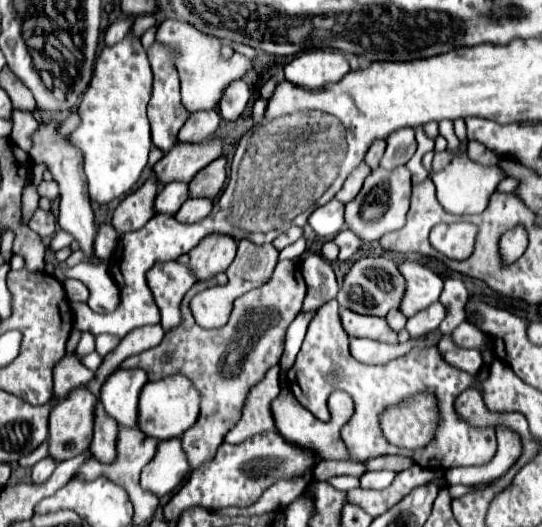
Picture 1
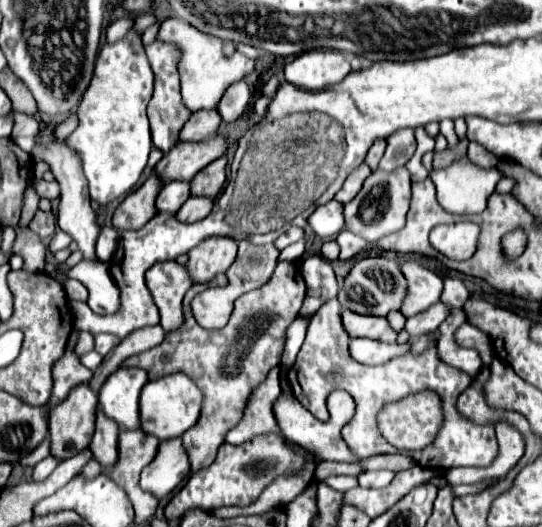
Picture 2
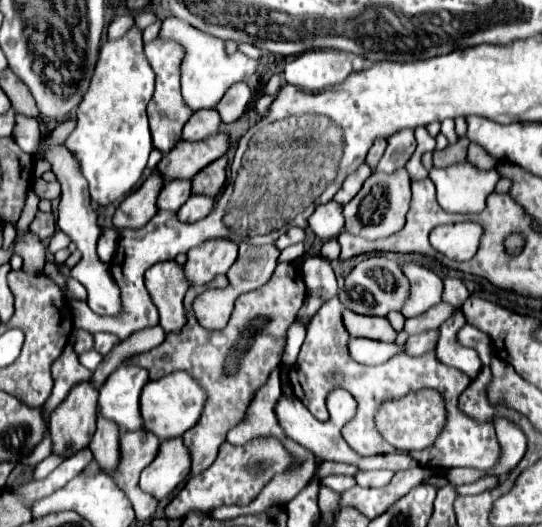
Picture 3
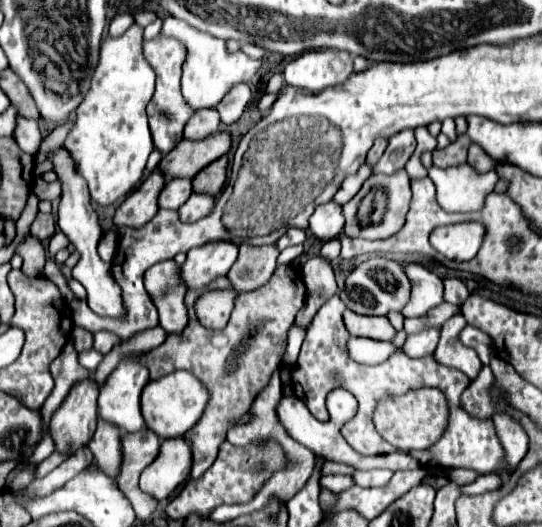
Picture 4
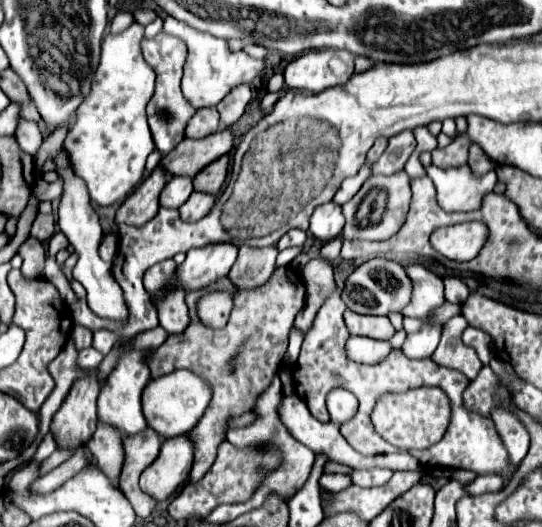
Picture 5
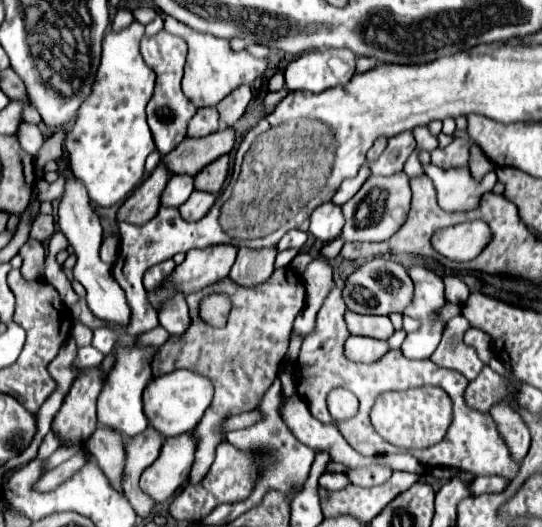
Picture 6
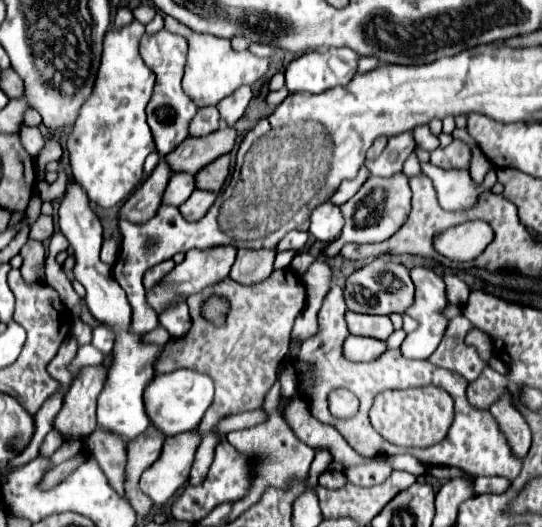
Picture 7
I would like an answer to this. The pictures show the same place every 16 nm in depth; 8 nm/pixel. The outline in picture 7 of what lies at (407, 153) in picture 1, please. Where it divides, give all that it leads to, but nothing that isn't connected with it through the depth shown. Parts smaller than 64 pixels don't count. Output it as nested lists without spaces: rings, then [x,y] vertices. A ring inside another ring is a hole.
[[[412,132],[396,134],[388,138],[386,150],[376,160],[366,162],[366,166],[374,176],[392,176],[402,170],[402,164],[414,152],[414,148],[416,148],[416,140]]]

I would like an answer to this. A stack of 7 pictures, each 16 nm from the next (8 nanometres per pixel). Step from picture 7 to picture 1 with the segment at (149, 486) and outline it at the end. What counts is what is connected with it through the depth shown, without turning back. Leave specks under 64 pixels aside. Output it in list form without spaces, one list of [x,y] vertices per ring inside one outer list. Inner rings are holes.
[[[180,438],[162,440],[156,448],[156,456],[142,470],[140,484],[144,490],[150,490],[158,498],[162,498],[186,478],[188,470],[190,466],[184,456]]]

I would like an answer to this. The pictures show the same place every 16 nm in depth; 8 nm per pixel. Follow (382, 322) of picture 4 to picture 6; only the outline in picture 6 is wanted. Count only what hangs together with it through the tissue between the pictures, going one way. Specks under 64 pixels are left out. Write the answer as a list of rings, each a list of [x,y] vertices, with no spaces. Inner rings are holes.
[[[347,310],[344,319],[351,335],[388,340],[394,334],[388,316],[361,315]]]

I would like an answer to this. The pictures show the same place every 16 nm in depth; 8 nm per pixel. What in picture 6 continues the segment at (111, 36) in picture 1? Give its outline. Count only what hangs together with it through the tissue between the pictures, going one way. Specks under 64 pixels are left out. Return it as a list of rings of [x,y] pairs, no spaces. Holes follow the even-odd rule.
[[[118,10],[116,18],[112,20],[112,32],[120,32],[124,28],[128,28],[128,24],[132,24],[134,18],[132,18],[132,12],[128,10]]]

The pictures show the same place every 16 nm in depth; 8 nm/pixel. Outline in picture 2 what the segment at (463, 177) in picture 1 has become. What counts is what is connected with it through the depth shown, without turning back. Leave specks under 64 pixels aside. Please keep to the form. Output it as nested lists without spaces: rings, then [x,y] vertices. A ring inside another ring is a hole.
[[[442,120],[440,122],[440,134],[448,140],[450,148],[454,148],[458,144],[458,136],[454,134],[454,122],[452,120]],[[462,156],[462,158],[456,158],[444,170],[430,172],[430,178],[436,184],[438,202],[446,212],[450,212],[450,214],[480,214],[486,208],[490,194],[496,190],[496,184],[504,178],[504,174],[496,166],[482,168],[474,162],[470,162],[468,156]]]

